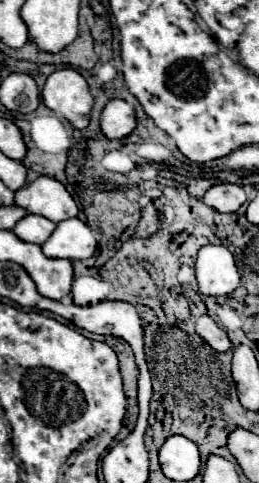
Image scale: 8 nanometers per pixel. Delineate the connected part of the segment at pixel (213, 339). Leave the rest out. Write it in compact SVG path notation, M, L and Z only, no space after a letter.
M199 316L197 318L197 334L217 352L227 352L233 348L227 332L223 328L219 328L213 318L209 316Z

